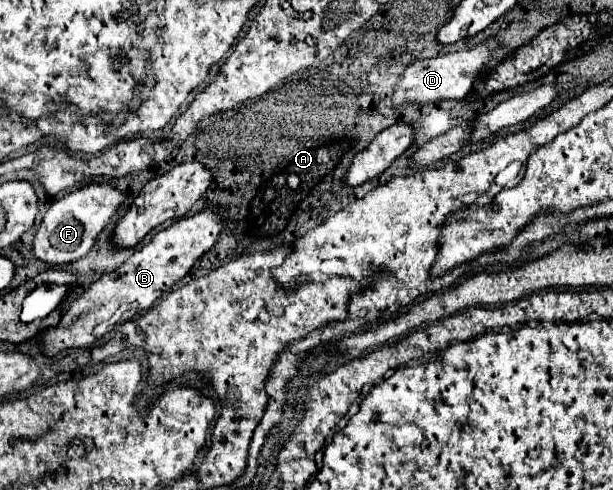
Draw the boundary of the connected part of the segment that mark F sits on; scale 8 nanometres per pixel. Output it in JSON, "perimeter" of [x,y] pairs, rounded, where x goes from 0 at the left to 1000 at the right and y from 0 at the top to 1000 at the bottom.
{"perimeter":[[[145,376],[86,412],[77,437],[70,441],[64,469],[57,473],[54,486],[57,527],[90,543],[135,527],[152,506],[162,473],[171,465],[181,441],[197,424],[197,416],[201,416],[201,396],[178,376]]]}

